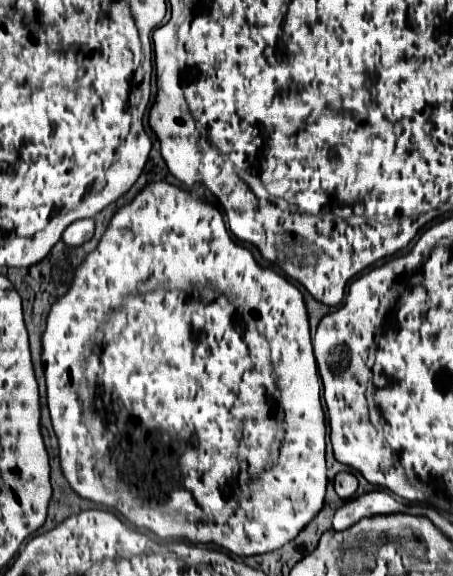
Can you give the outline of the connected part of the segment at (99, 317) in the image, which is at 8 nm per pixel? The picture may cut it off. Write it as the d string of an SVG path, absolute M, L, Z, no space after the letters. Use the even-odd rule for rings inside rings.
M166 181L150 183L132 199L132 203L124 205L112 217L98 249L92 251L76 269L70 291L50 309L46 331L42 335L42 361L46 371L48 409L60 443L62 473L80 497L118 509L128 521L138 527L148 527L160 539L186 537L192 543L216 543L240 557L262 555L280 549L284 543L292 541L300 529L304 529L304 525L322 509L328 483L324 461L326 423L320 403L322 381L312 353L308 313L302 293L276 271L262 269L254 261L252 253L234 243L234 237L228 235L220 211L214 205L202 205L188 191ZM80 383L86 383L90 393L88 397L94 401L92 409L104 423L104 437L108 439L108 445L102 455L96 451L90 427L86 427L82 421L82 403L78 397Z

